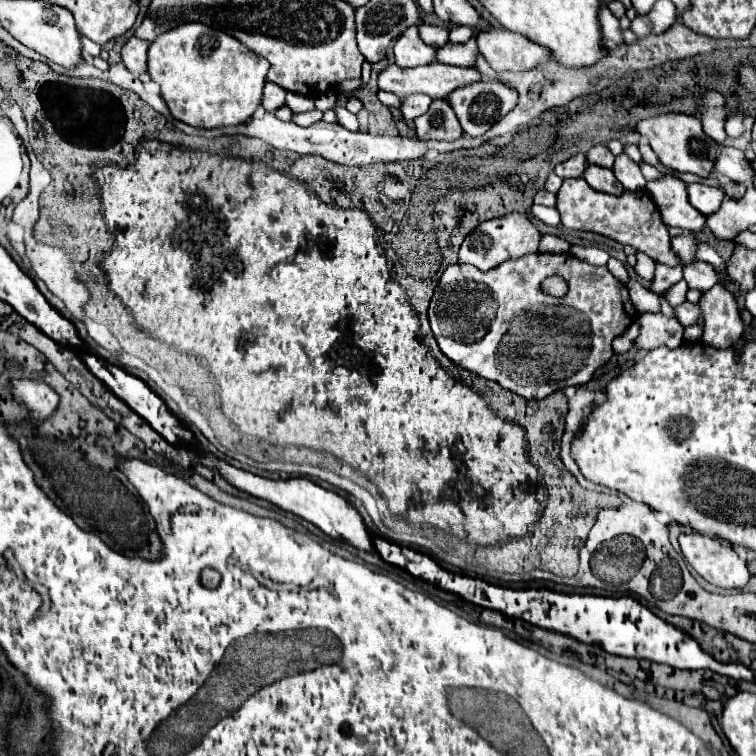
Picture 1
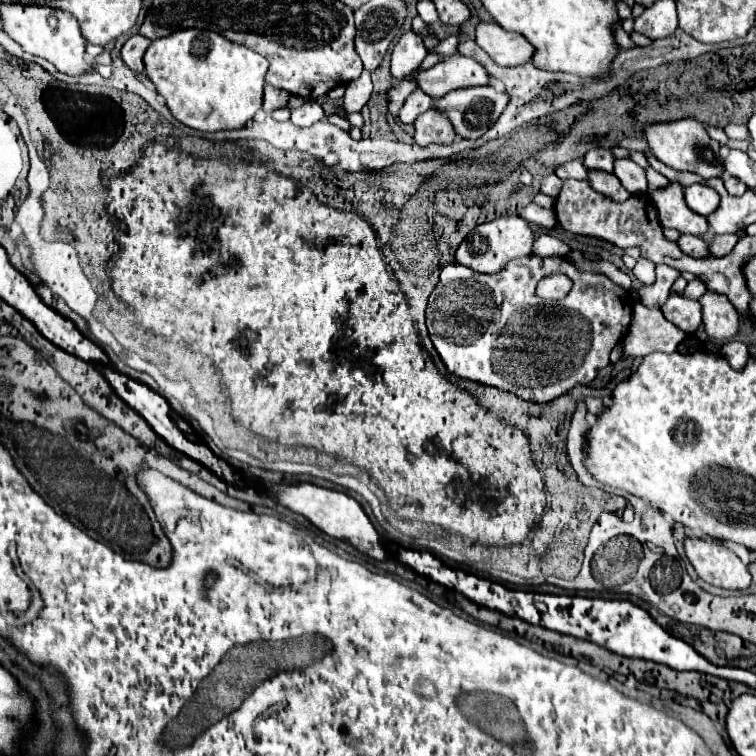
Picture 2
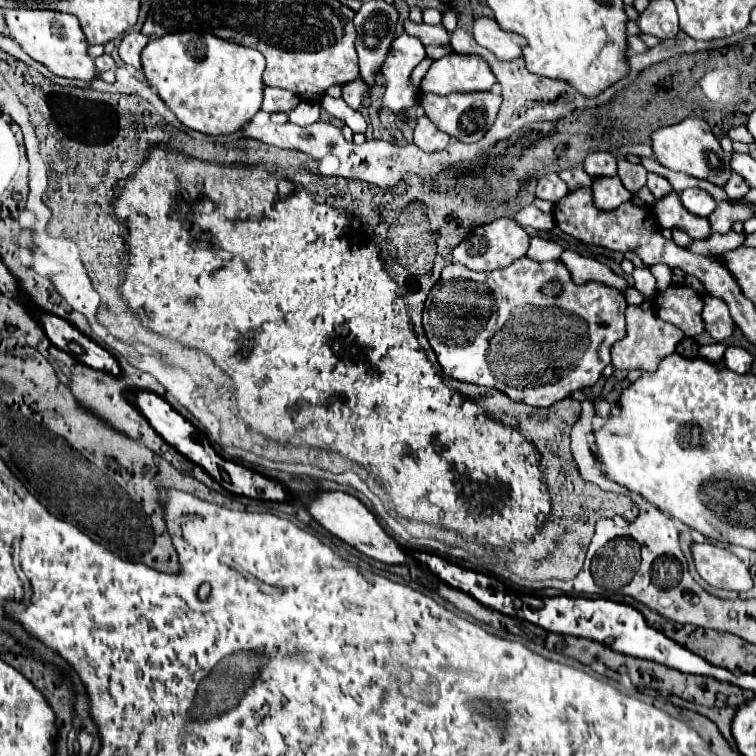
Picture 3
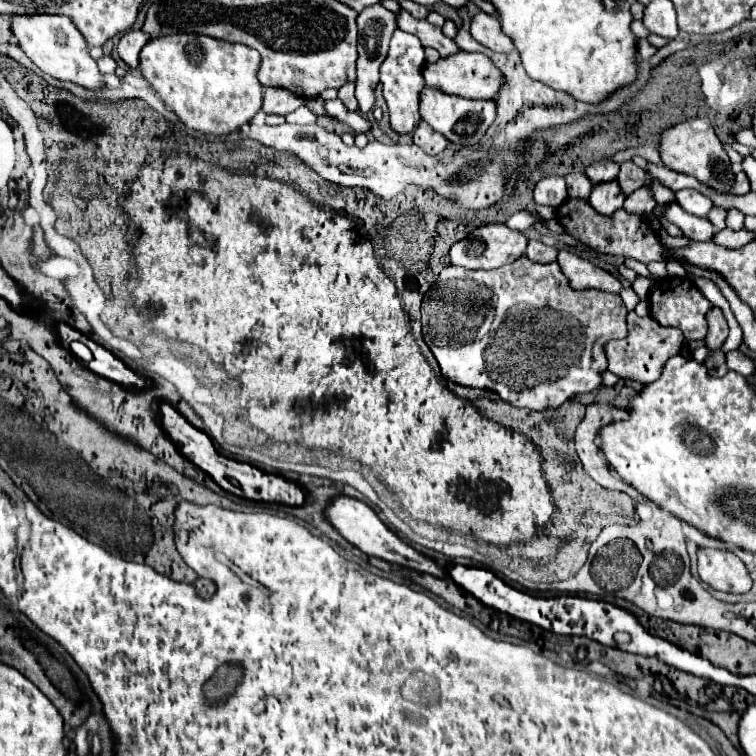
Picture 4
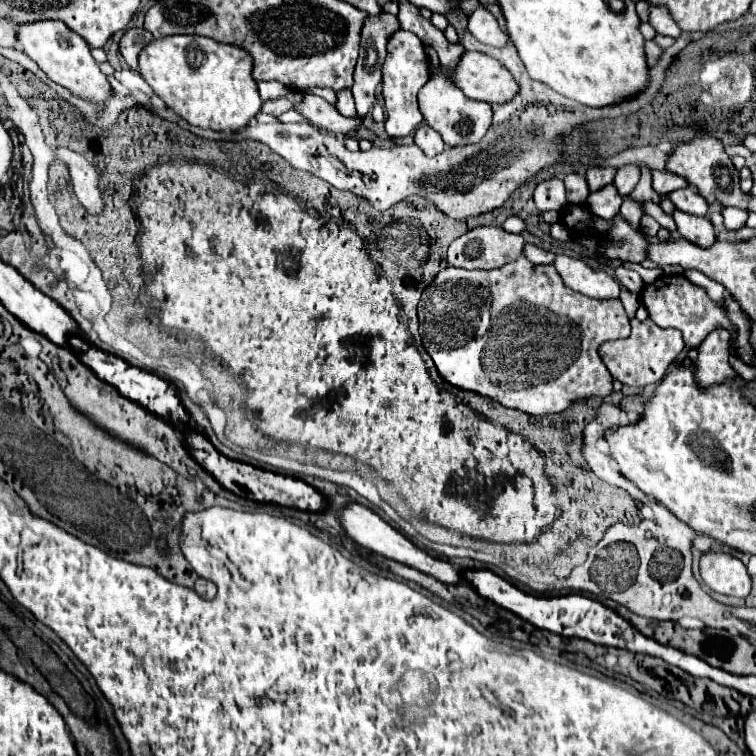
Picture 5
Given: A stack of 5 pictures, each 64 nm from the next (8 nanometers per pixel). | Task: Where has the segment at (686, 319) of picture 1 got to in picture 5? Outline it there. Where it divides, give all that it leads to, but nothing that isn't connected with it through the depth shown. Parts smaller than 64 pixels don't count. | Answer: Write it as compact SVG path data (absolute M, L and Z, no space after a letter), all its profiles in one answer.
M660 276L654 284L648 284L642 292L642 304L646 304L648 316L660 326L660 328L676 328L682 332L684 342L688 346L700 346L700 342L708 336L708 332L712 332L712 328L716 326L724 326L728 330L732 330L732 326L738 328L738 340L736 340L736 354L752 364L754 352L750 348L748 336L750 336L750 326L748 320L744 318L740 304L732 298L726 296L726 304L728 304L728 312L724 312L720 306L716 306L716 302L712 302L706 294L704 288L692 284L690 280L686 280L684 276Z

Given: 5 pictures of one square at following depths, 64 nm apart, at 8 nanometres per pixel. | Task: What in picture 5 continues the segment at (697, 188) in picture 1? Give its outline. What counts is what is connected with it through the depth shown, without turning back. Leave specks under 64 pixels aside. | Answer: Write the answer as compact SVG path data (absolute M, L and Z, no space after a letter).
M692 186L688 188L680 188L668 194L670 200L674 202L674 206L686 214L694 214L694 216L706 216L708 212L708 202L704 196L700 196L700 192Z

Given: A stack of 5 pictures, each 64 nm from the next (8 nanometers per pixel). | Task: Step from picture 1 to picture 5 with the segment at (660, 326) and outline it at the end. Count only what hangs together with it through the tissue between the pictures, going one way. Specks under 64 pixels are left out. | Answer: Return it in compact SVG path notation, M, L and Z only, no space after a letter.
M632 318L630 326L632 326L632 334L628 338L600 344L600 356L604 358L604 364L610 370L610 374L618 378L622 384L644 388L664 378L664 374L668 372L668 366L684 350L684 340L682 340L682 332L674 328L660 328L650 318L644 322L640 322L638 318Z

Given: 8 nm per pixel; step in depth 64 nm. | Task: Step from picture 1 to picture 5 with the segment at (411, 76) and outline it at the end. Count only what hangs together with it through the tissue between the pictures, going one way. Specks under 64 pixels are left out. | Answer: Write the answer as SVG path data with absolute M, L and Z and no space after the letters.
M464 52L454 68L446 70L438 66L432 68L432 72L442 72L442 76L448 78L470 100L502 104L518 92L518 84L514 82L510 72L482 52Z

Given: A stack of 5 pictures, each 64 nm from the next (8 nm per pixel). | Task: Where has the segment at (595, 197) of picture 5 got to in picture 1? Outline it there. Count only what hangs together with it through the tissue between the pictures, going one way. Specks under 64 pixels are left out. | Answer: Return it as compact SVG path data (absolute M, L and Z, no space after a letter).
M588 164L588 168L584 170L584 180L600 192L606 194L620 194L624 188L622 184L616 180L616 176L612 176L612 170L596 166L596 164Z

